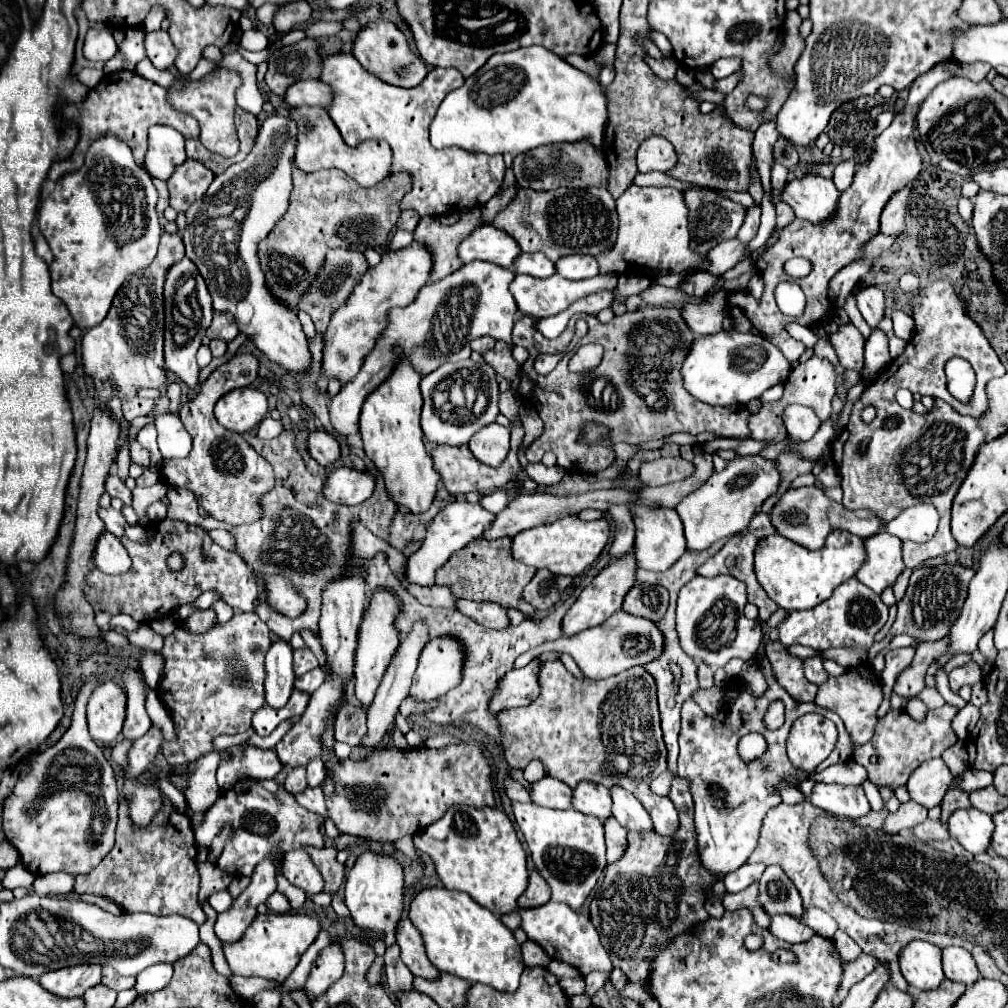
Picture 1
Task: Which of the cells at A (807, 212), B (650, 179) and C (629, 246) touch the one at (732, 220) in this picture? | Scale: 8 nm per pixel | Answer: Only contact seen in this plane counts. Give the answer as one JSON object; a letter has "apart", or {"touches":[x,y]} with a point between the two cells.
{"A":"apart","B":{"touches":[688,187]},"C":{"touches":[687,228]}}

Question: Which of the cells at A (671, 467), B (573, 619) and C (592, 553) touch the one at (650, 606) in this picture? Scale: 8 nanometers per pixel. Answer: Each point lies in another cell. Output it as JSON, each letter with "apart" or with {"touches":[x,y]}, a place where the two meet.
{"A":"apart","B":{"touches":[626,593]},"C":"apart"}

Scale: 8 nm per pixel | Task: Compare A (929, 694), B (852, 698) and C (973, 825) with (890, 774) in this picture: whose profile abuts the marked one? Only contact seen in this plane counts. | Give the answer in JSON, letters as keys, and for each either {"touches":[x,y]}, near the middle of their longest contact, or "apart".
{"A":{"touches":[938,707]},"B":{"touches":[870,739]},"C":"apart"}

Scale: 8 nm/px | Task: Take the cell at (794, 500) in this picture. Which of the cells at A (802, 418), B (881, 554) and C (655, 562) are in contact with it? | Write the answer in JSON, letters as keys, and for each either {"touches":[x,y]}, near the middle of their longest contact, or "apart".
{"A":"apart","B":{"touches":[873,534]},"C":"apart"}

